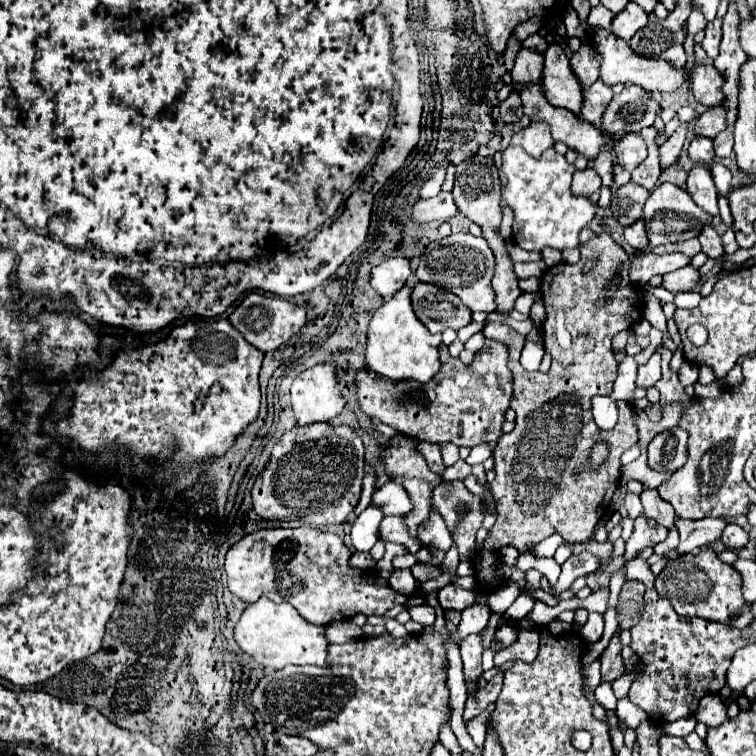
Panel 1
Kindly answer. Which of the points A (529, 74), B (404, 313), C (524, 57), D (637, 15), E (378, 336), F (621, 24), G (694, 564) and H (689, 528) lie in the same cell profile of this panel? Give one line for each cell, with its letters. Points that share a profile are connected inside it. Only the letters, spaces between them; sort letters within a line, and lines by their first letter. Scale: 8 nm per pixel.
A C
B E
D F
G
H

